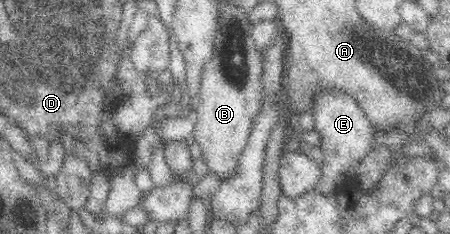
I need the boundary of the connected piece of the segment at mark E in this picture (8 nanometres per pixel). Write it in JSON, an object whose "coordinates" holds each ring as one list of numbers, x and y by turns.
{"coordinates":[[322,87,311,94,310,113,314,118,313,129,321,140,323,151,321,175,314,189,318,193,330,194,344,179,343,172,355,167,371,148,374,125,367,119,358,103,348,93,336,87]]}

